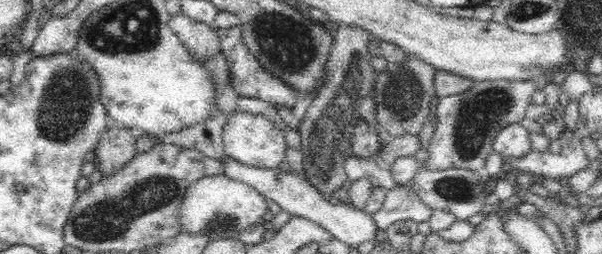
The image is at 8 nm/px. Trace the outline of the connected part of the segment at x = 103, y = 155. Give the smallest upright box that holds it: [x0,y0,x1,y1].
[94,127,137,177]

